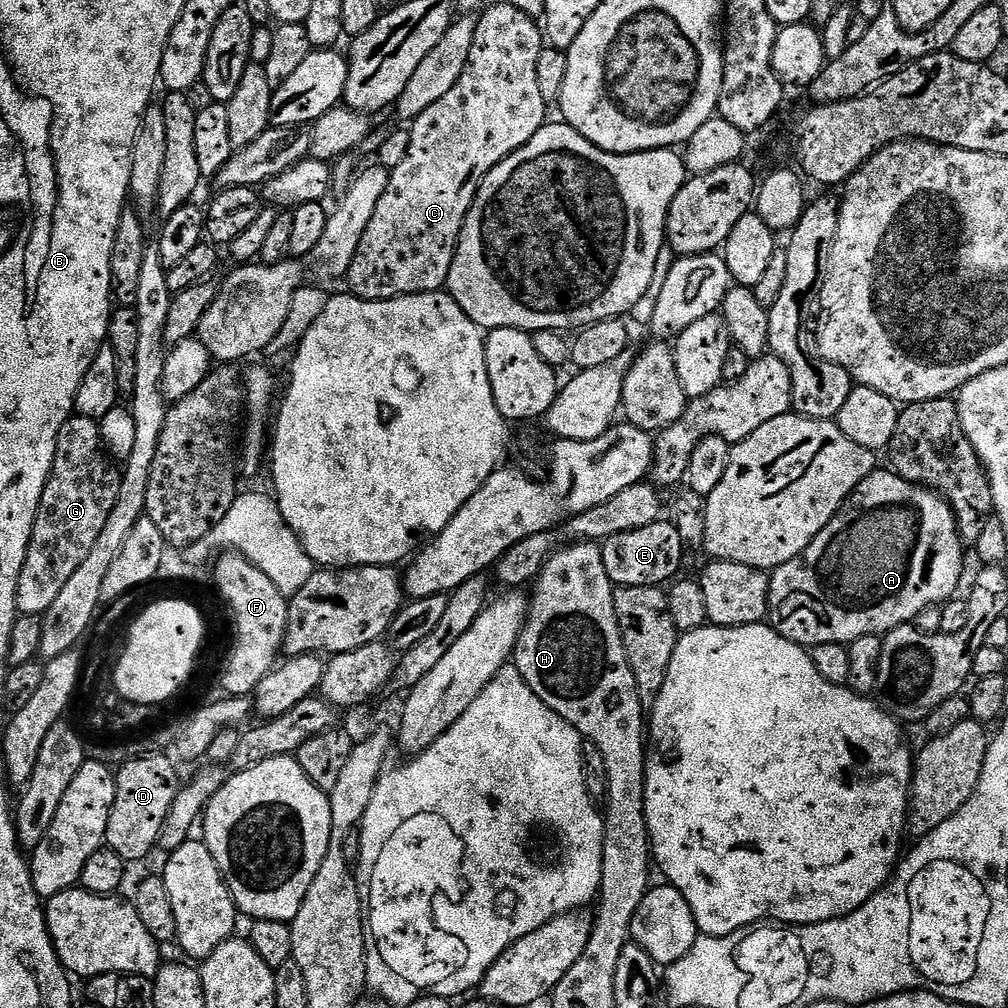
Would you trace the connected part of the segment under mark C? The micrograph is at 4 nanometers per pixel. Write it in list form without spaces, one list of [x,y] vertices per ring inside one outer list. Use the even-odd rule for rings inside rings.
[[[499,2],[493,8],[485,7],[480,13],[477,32],[474,34],[473,45],[470,48],[469,60],[465,69],[462,70],[460,79],[444,98],[432,100],[429,108],[417,118],[412,124],[412,141],[408,144],[408,157],[397,166],[392,172],[392,177],[388,176],[384,184],[385,193],[374,210],[373,217],[370,218],[369,225],[366,226],[365,233],[362,234],[360,245],[357,248],[356,256],[353,258],[352,267],[346,275],[351,295],[357,296],[359,300],[393,300],[399,296],[413,296],[423,292],[438,292],[447,285],[450,266],[454,262],[456,253],[456,242],[460,239],[460,232],[464,228],[466,214],[473,211],[478,200],[478,193],[484,183],[484,176],[494,170],[502,161],[518,151],[522,146],[538,134],[538,130],[546,123],[544,117],[544,88],[540,85],[540,51],[546,48],[546,36],[541,25],[535,19],[529,17],[514,5]]]

